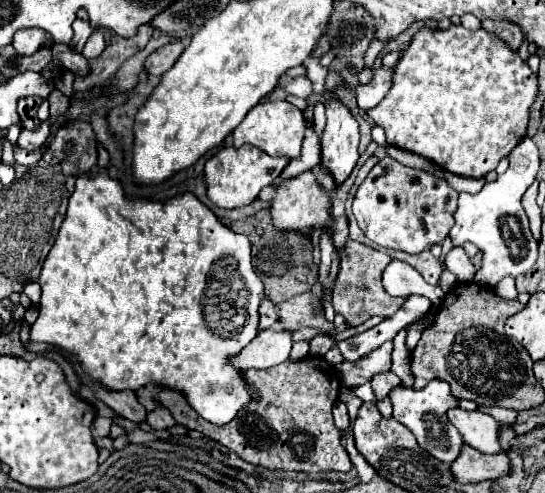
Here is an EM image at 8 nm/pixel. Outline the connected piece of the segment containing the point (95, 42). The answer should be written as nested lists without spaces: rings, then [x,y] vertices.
[[[95,30],[95,32],[91,34],[91,38],[87,40],[87,44],[85,44],[85,48],[83,48],[81,54],[83,54],[87,60],[91,60],[91,58],[97,58],[103,50],[105,50],[103,32],[101,32],[101,30]]]

